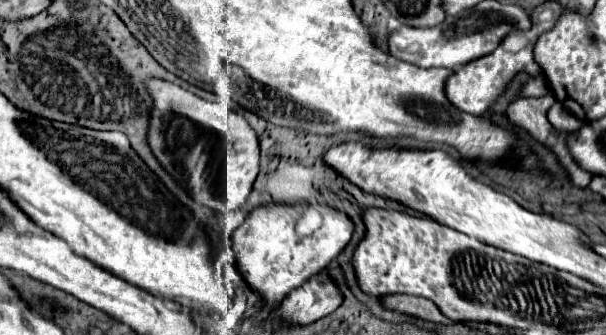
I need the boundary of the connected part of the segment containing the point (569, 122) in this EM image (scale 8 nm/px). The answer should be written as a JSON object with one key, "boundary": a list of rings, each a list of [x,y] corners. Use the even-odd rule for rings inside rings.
{"boundary":[[[556,102],[547,113],[548,121],[556,130],[576,131],[581,128],[583,121],[574,114],[569,114],[559,102]]]}

